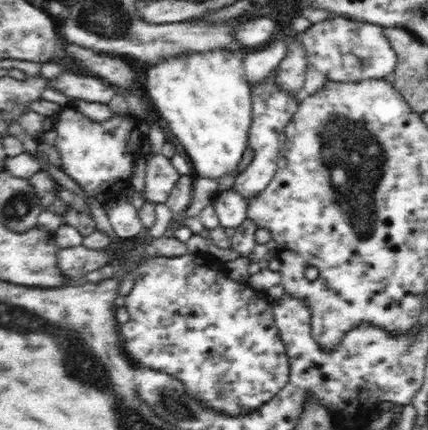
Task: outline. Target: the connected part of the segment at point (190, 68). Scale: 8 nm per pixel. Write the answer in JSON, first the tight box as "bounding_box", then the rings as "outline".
{"bounding_box":[145,50,253,179],"outline":[[[214,50],[209,52],[192,52],[179,58],[170,58],[145,73],[146,89],[149,97],[159,111],[159,117],[167,121],[167,127],[192,163],[194,176],[221,179],[229,173],[239,173],[239,159],[248,148],[247,137],[251,130],[253,116],[251,87],[247,81],[243,66],[242,53]]]}

